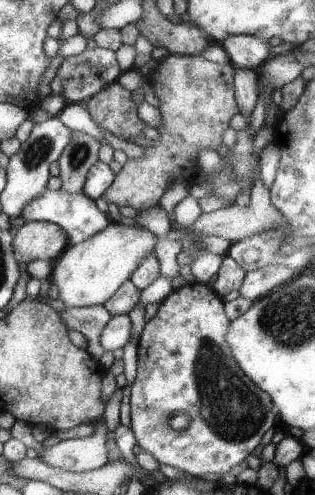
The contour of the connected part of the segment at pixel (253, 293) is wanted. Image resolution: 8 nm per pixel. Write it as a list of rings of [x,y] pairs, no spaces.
[[[268,265],[248,271],[238,287],[240,296],[254,302],[274,288],[288,283],[294,277],[294,273],[298,272],[282,265]]]

